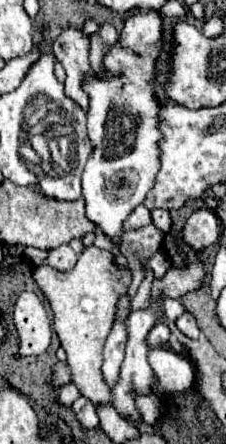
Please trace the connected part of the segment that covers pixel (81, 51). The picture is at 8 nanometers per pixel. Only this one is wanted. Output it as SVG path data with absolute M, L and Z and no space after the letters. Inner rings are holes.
M74 27L64 29L52 43L52 53L66 71L66 97L76 101L84 111L88 111L88 95L82 87L82 79L90 73L88 49L90 41L82 35L80 29Z

